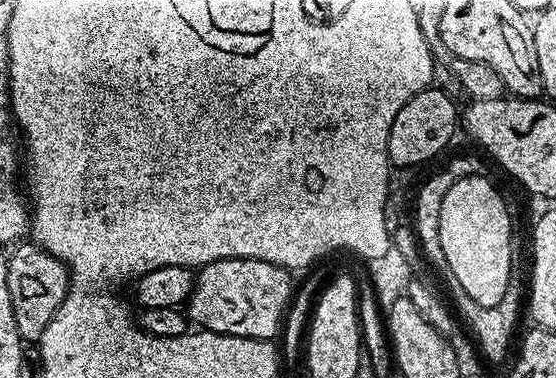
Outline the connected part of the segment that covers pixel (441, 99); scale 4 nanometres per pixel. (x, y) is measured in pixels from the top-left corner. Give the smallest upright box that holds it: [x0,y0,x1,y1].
[388,86,460,169]

